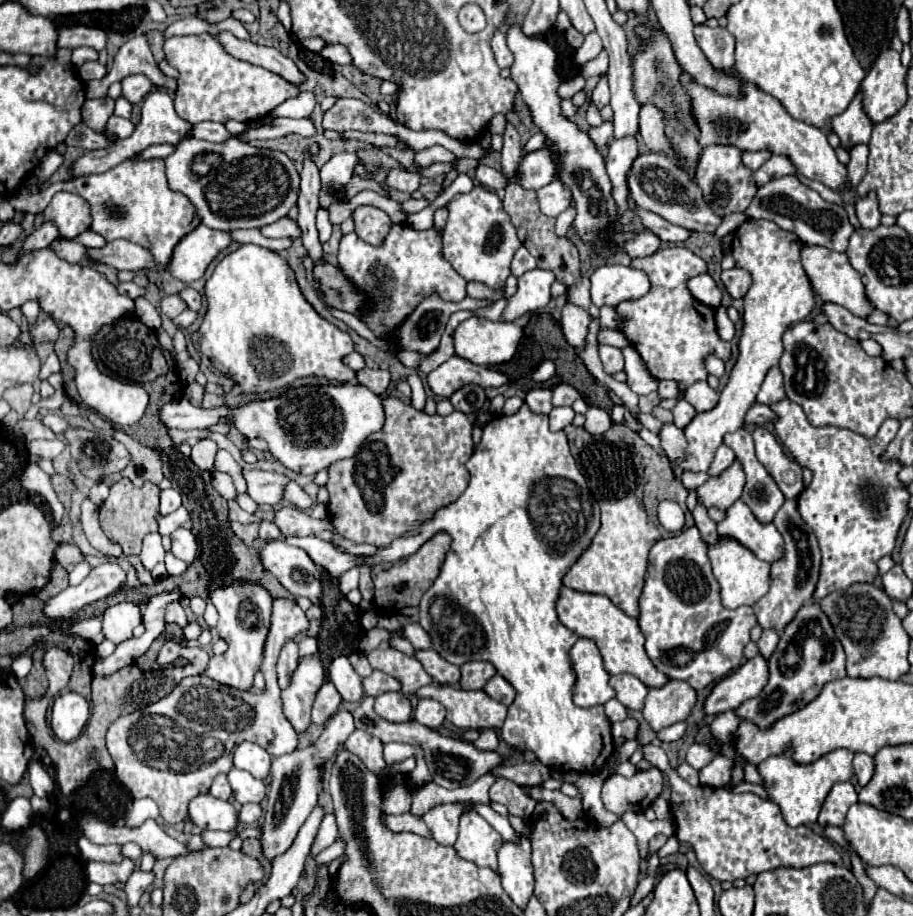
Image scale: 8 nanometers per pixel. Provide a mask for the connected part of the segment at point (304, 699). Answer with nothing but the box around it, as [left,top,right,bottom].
[281,655,325,731]

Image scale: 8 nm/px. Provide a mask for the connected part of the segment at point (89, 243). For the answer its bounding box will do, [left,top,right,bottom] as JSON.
[75,230,106,248]

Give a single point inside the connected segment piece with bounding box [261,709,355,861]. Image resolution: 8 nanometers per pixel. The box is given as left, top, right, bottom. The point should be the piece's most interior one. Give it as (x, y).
(293, 792)

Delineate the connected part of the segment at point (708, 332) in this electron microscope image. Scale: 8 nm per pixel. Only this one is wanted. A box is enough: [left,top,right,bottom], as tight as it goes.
[617,247,731,389]

